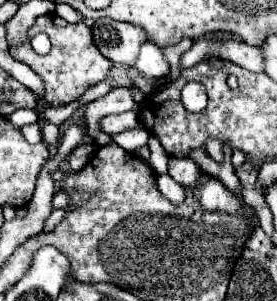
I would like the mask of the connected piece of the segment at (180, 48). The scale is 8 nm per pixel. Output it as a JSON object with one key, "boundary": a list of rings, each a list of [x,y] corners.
{"boundary":[[[182,40],[182,42],[176,44],[176,46],[164,48],[164,54],[166,54],[170,66],[178,68],[178,66],[180,66],[180,56],[182,56],[186,50],[190,50],[190,46],[192,46],[192,40]]]}

